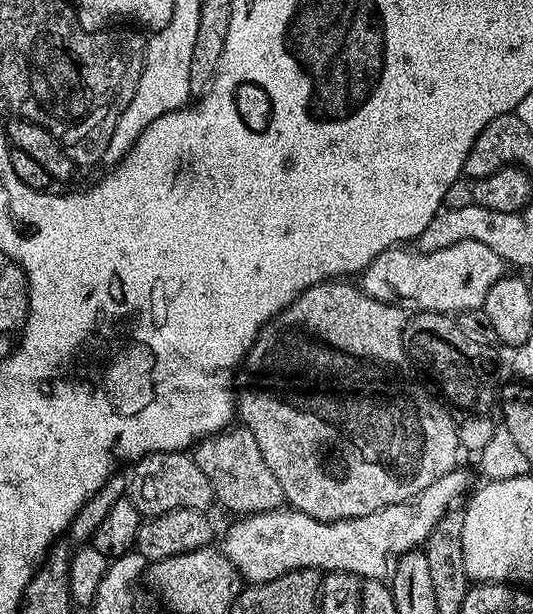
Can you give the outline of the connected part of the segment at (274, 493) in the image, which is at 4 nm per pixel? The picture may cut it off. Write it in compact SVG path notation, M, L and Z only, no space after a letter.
M228 426L216 436L207 436L194 445L193 455L197 466L201 466L205 478L215 491L216 501L224 504L231 512L237 513L240 517L251 515L252 512L273 512L284 507L285 501L281 482L265 458L261 458L261 446L257 446L257 438L245 426Z

